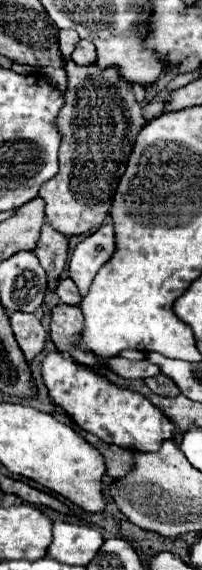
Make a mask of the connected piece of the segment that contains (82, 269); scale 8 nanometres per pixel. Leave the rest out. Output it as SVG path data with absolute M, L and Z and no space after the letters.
M113 223L101 225L95 233L85 237L73 251L69 261L69 277L79 287L81 295L87 295L93 277L115 253L115 229Z

